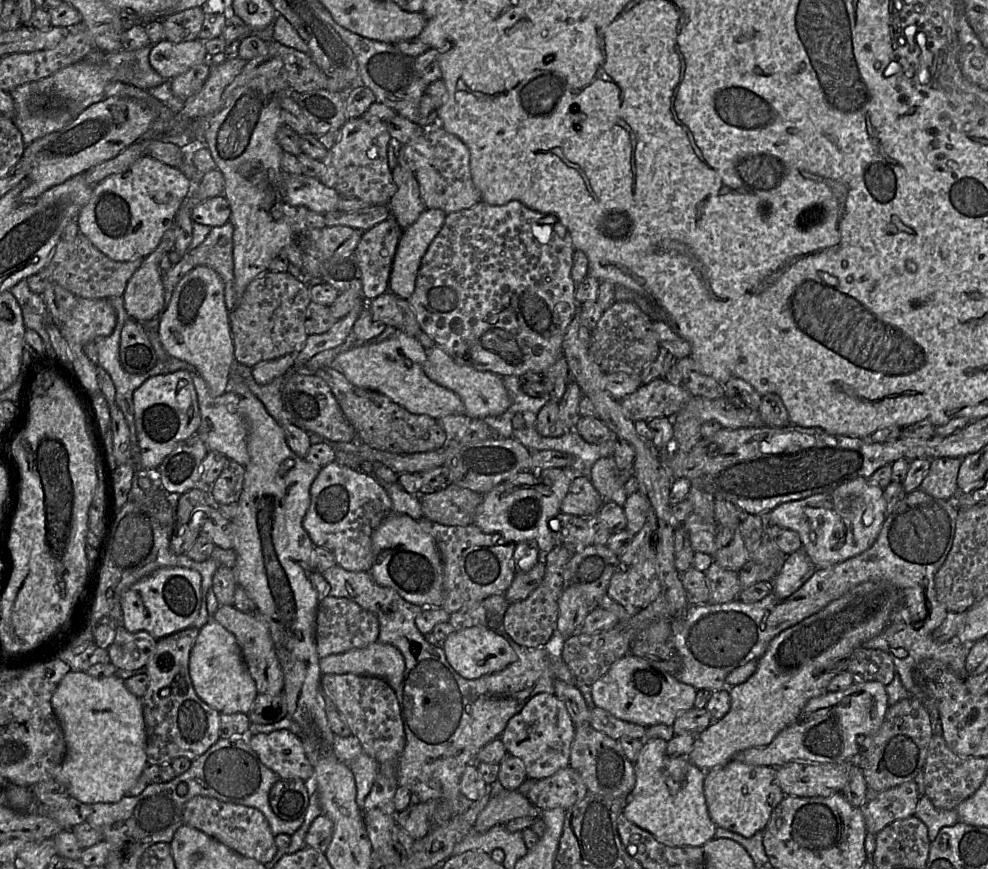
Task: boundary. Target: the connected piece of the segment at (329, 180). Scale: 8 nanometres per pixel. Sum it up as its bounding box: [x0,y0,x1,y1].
[319,118,396,206]

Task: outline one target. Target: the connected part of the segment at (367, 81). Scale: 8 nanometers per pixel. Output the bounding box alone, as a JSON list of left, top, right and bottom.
[331,21,430,124]

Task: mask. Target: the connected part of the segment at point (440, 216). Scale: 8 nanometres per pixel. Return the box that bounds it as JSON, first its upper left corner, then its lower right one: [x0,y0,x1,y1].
[389,208,447,300]

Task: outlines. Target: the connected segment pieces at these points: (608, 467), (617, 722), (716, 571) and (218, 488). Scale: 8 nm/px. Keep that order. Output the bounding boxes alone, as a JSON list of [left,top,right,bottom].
[[589,457,628,507],[590,706,647,740],[705,561,741,603],[210,460,245,505]]

